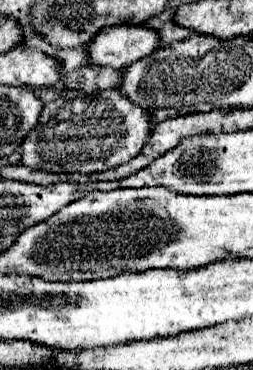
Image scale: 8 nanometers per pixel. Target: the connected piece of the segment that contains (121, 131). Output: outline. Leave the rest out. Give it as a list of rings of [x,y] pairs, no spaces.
[[[111,88],[105,92],[91,92],[91,94],[67,90],[51,104],[45,104],[37,128],[29,132],[29,136],[23,140],[21,164],[35,170],[45,170],[45,172],[81,172],[81,174],[115,168],[119,164],[129,162],[133,156],[141,152],[141,148],[151,138],[151,130],[153,130],[151,126],[153,126],[151,114],[141,106],[133,104],[133,100],[129,100],[117,88]]]

